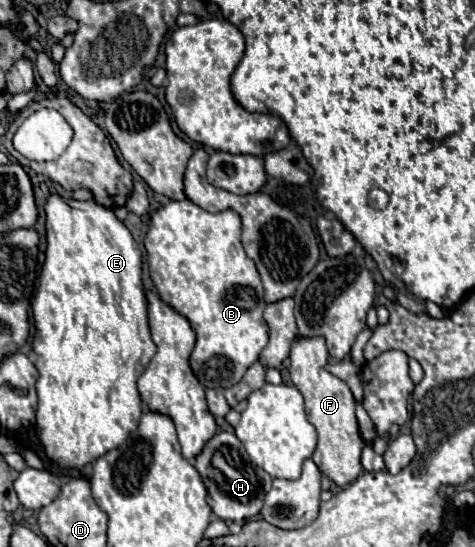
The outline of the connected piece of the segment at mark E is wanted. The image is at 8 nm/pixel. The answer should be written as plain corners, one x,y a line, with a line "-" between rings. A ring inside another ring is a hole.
50,195
46,201
46,239
46,263
32,303
36,325
32,349
38,355
36,369
40,375
36,381
36,427
48,459
64,469
82,469
106,451
120,447
138,429
142,399
136,381
154,357
156,345
148,329
140,249
112,209
92,199
76,201

